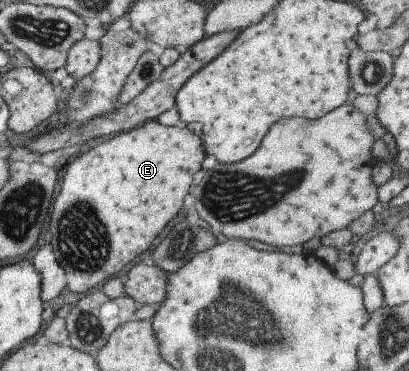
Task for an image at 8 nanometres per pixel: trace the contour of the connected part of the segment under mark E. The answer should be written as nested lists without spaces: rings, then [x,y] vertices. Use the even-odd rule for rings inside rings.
[[[150,120],[145,121],[144,123],[141,123],[140,125],[137,125],[135,128],[129,129],[125,132],[118,132],[115,135],[110,135],[107,138],[102,138],[101,140],[98,140],[97,144],[95,146],[92,146],[88,151],[81,153],[78,157],[71,158],[70,163],[66,167],[66,172],[64,173],[64,176],[62,177],[62,181],[60,181],[60,185],[58,185],[58,193],[56,193],[56,197],[54,197],[54,201],[51,201],[51,208],[50,208],[50,221],[48,221],[48,233],[50,233],[50,245],[52,245],[52,253],[54,253],[54,257],[56,257],[56,261],[58,261],[58,265],[64,269],[64,273],[66,273],[66,287],[70,289],[70,291],[74,291],[74,293],[80,293],[85,291],[92,291],[94,289],[97,289],[98,287],[102,286],[102,283],[106,282],[106,279],[108,277],[114,277],[124,265],[128,265],[136,255],[140,255],[140,253],[144,253],[152,245],[152,241],[156,239],[156,235],[164,229],[164,225],[170,221],[170,219],[174,219],[174,215],[180,211],[180,207],[182,207],[182,199],[184,199],[184,195],[188,193],[188,187],[192,185],[192,173],[196,173],[200,169],[200,161],[202,161],[202,151],[198,149],[200,147],[200,141],[198,141],[198,137],[196,137],[196,128],[190,127],[190,129],[194,129],[194,133],[192,131],[188,131],[188,126],[172,126],[172,127],[166,127],[163,126],[161,123],[158,123],[158,120]]]

